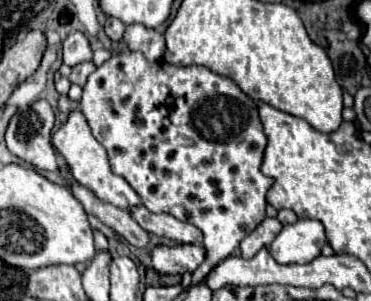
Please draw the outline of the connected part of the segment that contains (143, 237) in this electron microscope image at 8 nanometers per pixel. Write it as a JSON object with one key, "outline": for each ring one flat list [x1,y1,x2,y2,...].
{"outline":[[68,165,60,167,60,173,66,175,66,183,70,185,72,195,84,205,84,211,88,215,98,217,104,225,118,231,130,245,134,245,134,247,146,247,148,245,148,233,130,217,130,213,126,209,118,209,106,201,100,201,90,189,76,183]]}

